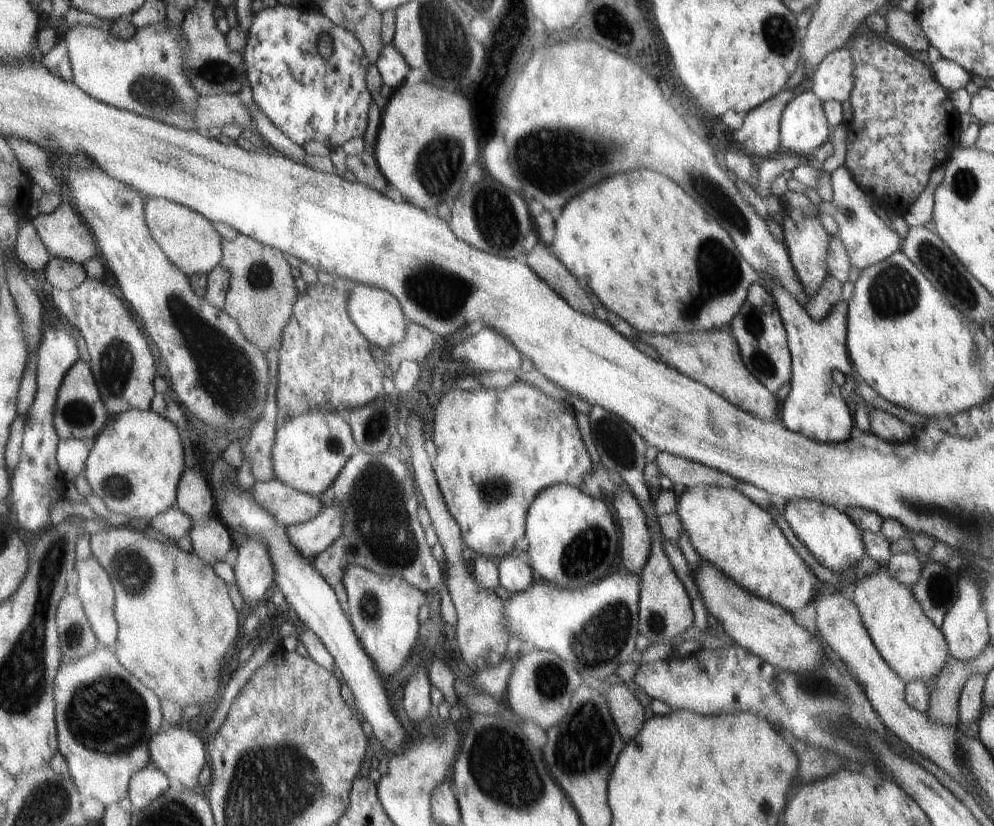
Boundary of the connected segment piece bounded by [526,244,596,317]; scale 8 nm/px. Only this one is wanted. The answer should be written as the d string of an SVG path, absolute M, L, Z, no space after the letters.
M537 244L527 254L526 262L576 310L596 317L596 306L588 296L588 292L569 267L562 260L558 260L551 246Z

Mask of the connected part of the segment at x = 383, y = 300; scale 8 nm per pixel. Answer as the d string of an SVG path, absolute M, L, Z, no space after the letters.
M355 283L350 293L350 314L353 315L354 322L361 327L366 338L384 350L402 344L410 334L409 315L406 314L401 300L390 291L364 283Z

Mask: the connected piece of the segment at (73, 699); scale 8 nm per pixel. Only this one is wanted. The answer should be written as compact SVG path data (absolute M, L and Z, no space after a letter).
M102 645L88 658L66 662L57 678L57 724L62 754L66 756L82 794L94 796L104 806L118 804L130 794L134 777L153 763L150 754L153 739L166 727L161 698L136 676L122 666L110 646Z

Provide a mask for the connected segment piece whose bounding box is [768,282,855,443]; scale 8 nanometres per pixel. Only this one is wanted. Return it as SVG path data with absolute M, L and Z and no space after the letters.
M772 283L769 291L774 297L784 328L791 354L791 386L785 400L780 403L780 421L792 432L800 433L818 442L846 442L855 425L846 404L844 392L834 379L834 369L848 370L847 349L847 302L841 300L822 320L815 321L782 286Z

